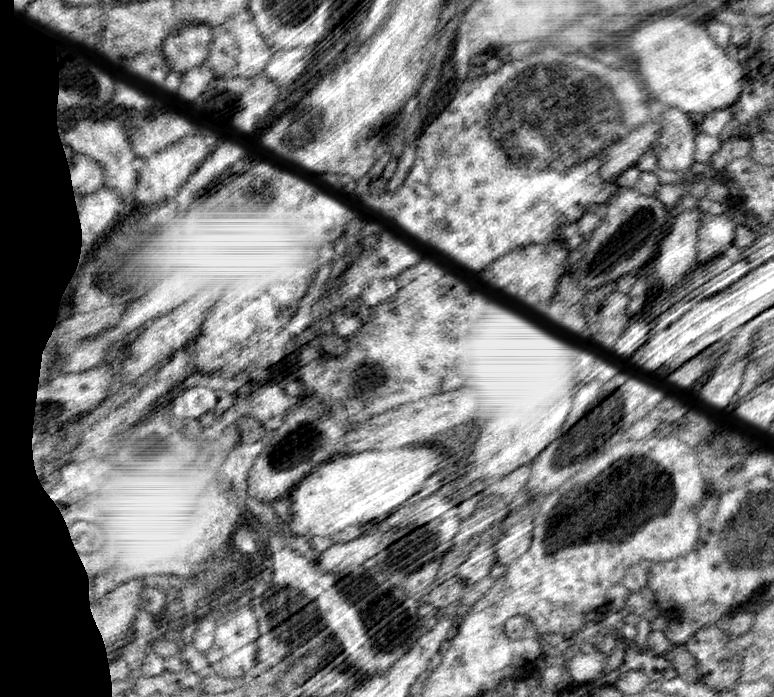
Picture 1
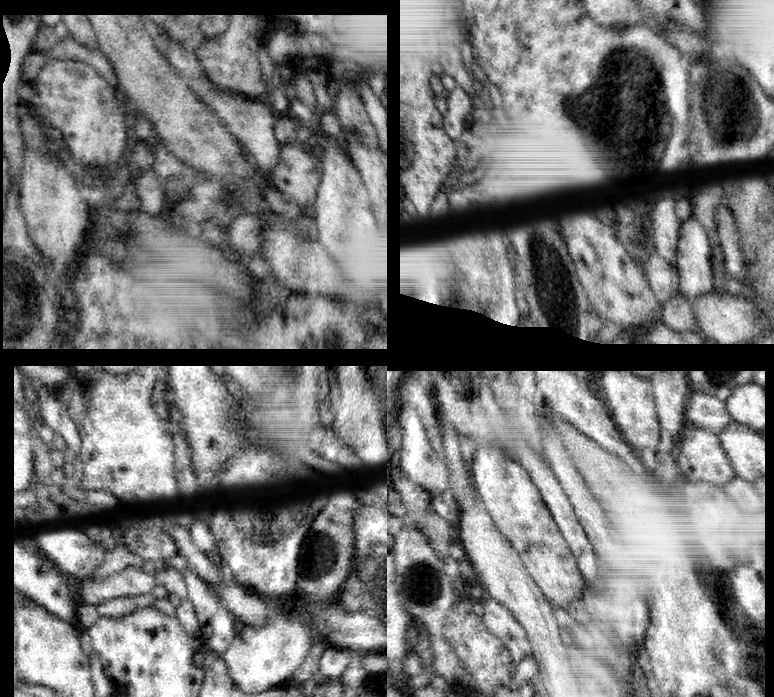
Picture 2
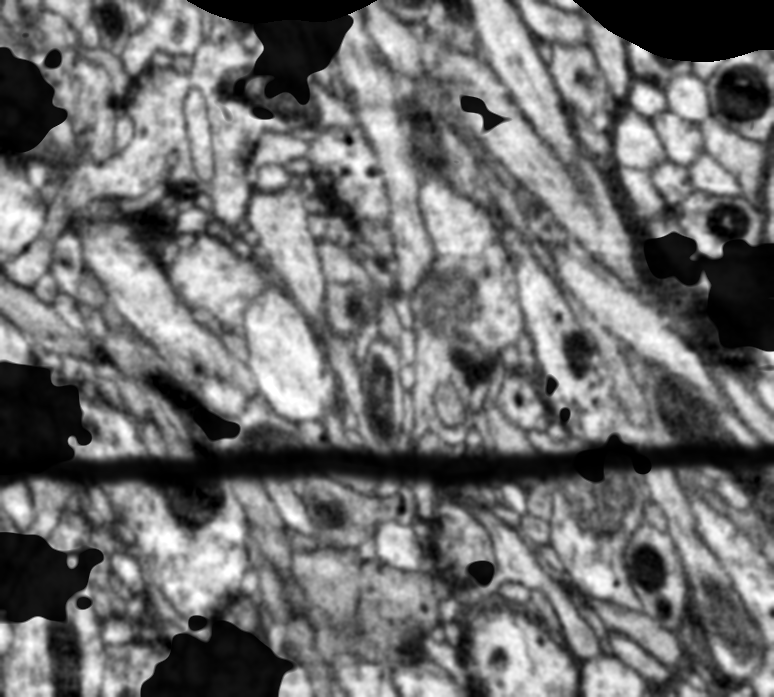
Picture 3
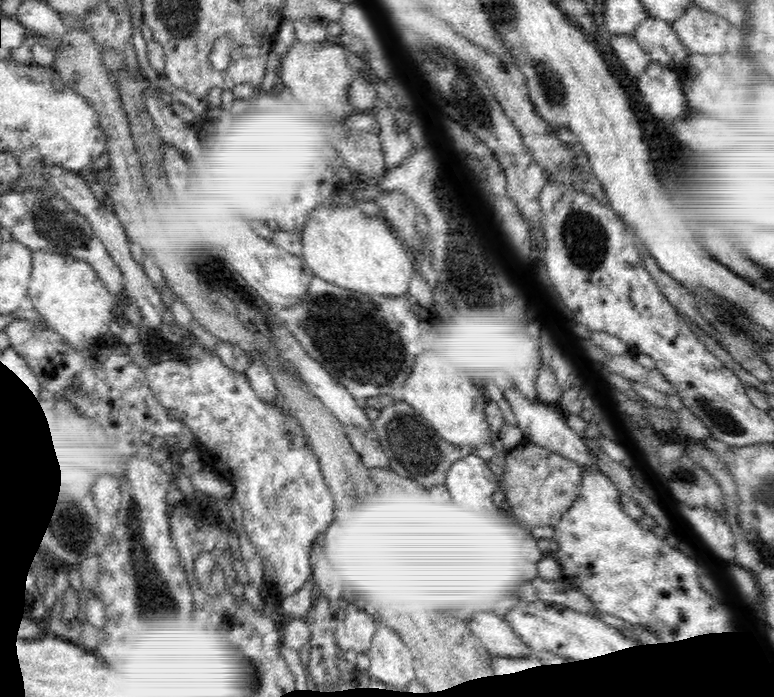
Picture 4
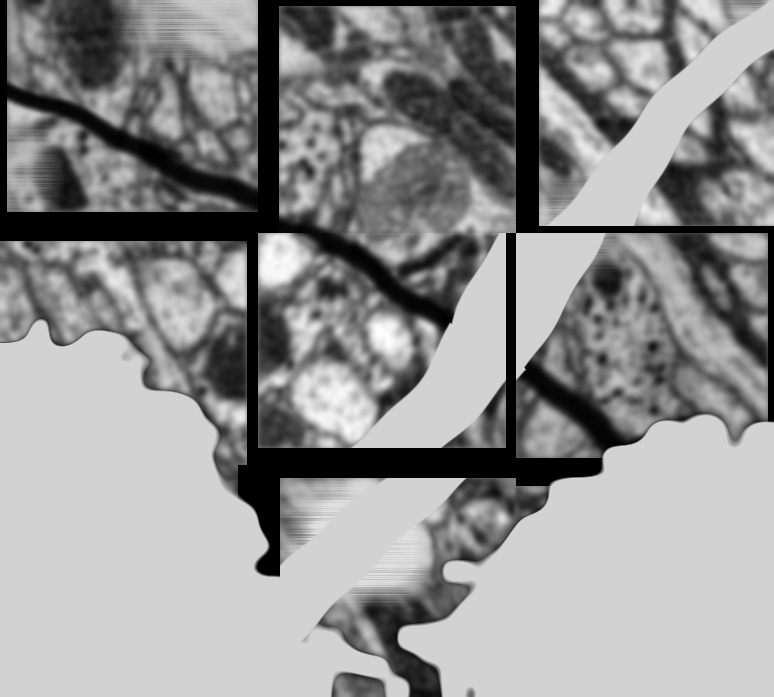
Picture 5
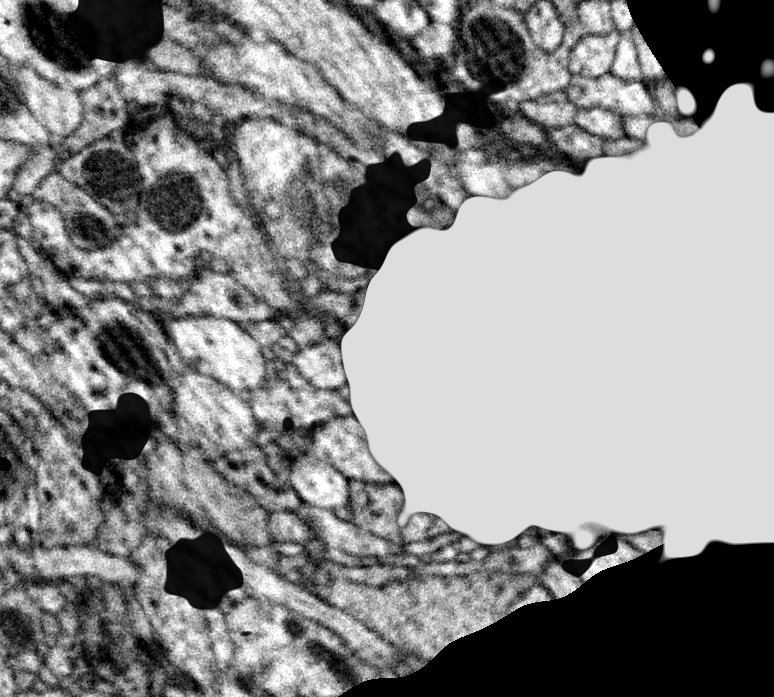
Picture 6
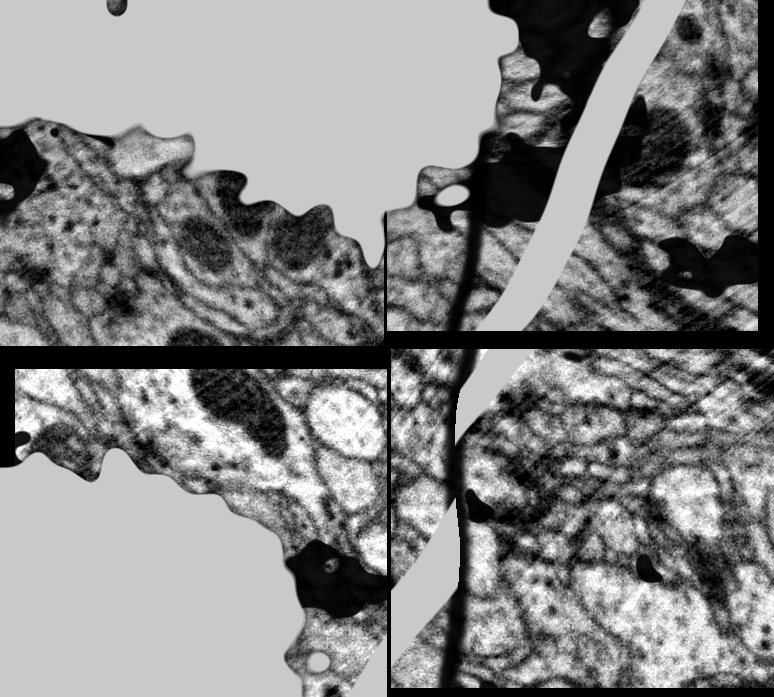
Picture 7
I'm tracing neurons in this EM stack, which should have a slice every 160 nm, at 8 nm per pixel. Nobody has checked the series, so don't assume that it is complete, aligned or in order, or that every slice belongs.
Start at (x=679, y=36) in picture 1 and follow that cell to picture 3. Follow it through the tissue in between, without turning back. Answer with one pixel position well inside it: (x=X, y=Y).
(x=607, y=688)

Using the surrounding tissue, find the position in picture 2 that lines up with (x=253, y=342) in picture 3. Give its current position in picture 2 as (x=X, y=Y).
(x=327, y=226)

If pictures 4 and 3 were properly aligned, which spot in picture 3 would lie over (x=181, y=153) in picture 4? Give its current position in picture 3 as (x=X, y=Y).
(x=121, y=245)

